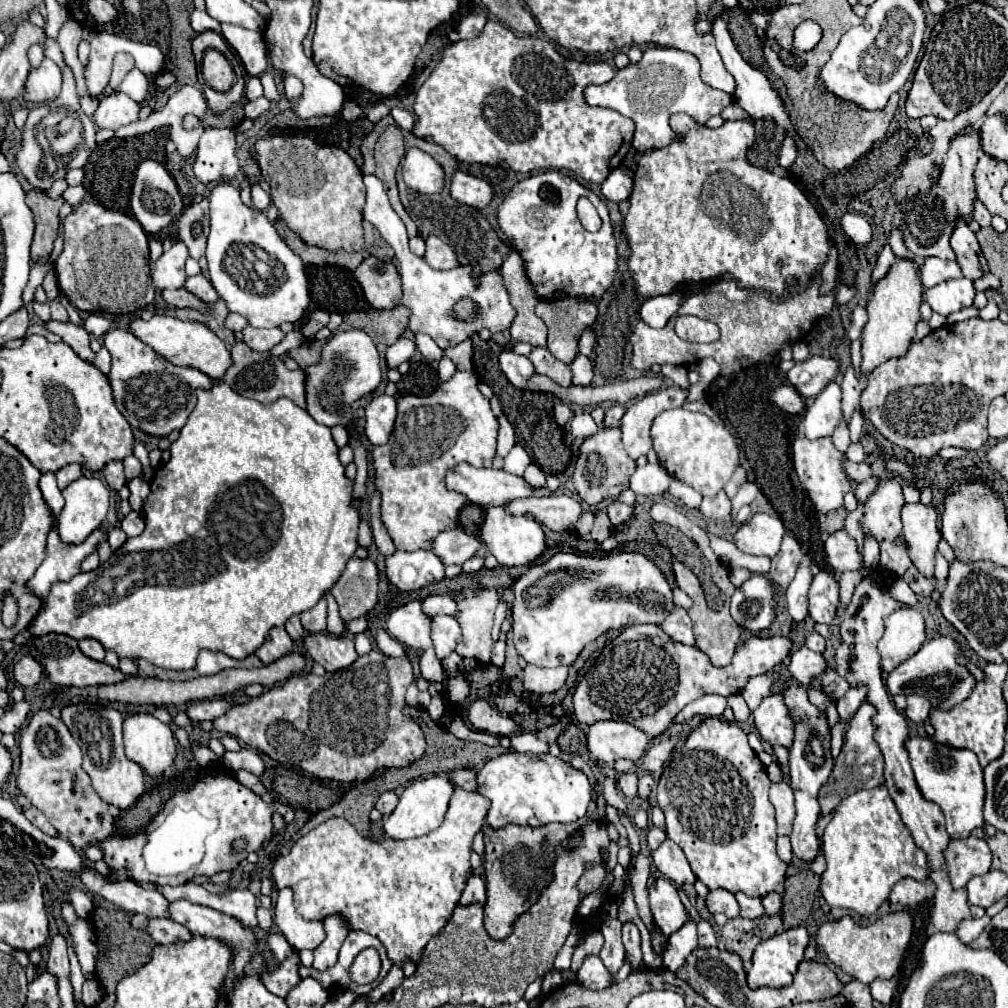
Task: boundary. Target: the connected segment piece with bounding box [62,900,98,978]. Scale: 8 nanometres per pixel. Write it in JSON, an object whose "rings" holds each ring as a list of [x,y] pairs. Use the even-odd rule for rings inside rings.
{"rings":[[[70,900],[62,904],[62,918],[68,926],[68,932],[72,936],[72,946],[76,950],[76,956],[82,966],[82,974],[88,978],[96,976],[96,936],[88,926],[86,918],[78,918],[74,912],[74,906]]]}

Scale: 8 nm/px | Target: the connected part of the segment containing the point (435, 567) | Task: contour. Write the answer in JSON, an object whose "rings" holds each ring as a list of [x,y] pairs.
{"rings":[[[396,550],[384,558],[384,572],[398,590],[412,592],[440,582],[444,578],[444,564],[428,550]]]}

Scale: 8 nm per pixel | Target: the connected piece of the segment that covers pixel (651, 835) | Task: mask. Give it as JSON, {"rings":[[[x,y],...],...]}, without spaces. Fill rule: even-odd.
{"rings":[[[656,826],[648,828],[648,846],[650,846],[652,850],[656,850],[656,848],[664,842],[664,838],[666,838],[666,834],[664,834],[662,830],[658,830]]]}

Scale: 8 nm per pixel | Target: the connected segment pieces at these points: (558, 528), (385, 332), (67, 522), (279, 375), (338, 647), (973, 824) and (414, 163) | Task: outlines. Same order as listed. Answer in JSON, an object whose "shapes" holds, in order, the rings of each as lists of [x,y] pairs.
{"shapes":[[[[550,494],[550,496],[532,496],[532,498],[520,498],[512,500],[508,504],[508,512],[522,516],[530,514],[534,516],[540,524],[548,526],[554,532],[564,532],[572,530],[574,524],[582,516],[582,504],[566,494]]],[[[396,306],[390,310],[368,310],[368,312],[350,312],[344,316],[344,322],[338,330],[364,330],[368,336],[372,336],[378,352],[380,352],[380,366],[386,374],[386,362],[384,362],[384,348],[394,344],[402,332],[408,328],[408,308]]],[[[84,474],[80,480],[72,482],[68,488],[64,488],[62,496],[64,496],[66,504],[56,522],[58,536],[64,544],[82,544],[104,522],[104,518],[108,514],[108,506],[110,506],[110,490],[108,490],[108,486],[102,484],[102,480],[94,478],[92,474]]],[[[244,342],[234,344],[230,348],[230,358],[232,358],[232,366],[228,368],[228,372],[222,376],[222,382],[228,382],[228,386],[232,386],[234,392],[238,392],[244,398],[252,398],[264,404],[270,404],[278,398],[290,398],[296,406],[306,408],[306,398],[304,398],[304,372],[302,370],[288,370],[284,366],[284,362],[276,356],[272,356],[270,352],[252,352]]],[[[322,632],[306,634],[302,646],[312,656],[314,662],[324,666],[326,672],[348,668],[348,664],[352,664],[358,658],[354,650],[354,642],[346,636],[330,636]]],[[[908,738],[906,750],[910,756],[910,766],[916,776],[916,784],[924,800],[934,802],[946,820],[946,832],[950,840],[964,840],[970,836],[974,828],[984,826],[982,806],[984,806],[984,778],[982,766],[972,750],[966,748],[952,748],[932,738]]],[[[415,147],[404,156],[402,175],[405,184],[419,194],[438,193],[445,183],[442,167],[431,155]]]]}

